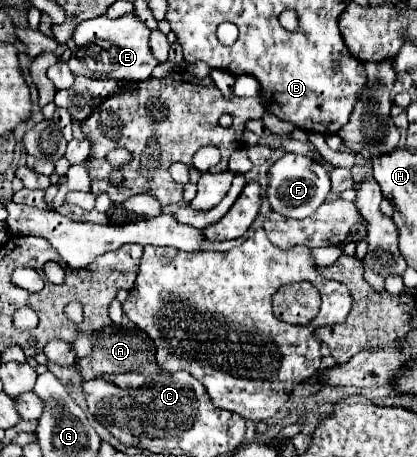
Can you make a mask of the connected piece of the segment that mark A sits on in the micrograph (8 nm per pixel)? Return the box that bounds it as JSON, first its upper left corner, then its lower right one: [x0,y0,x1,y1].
[76,326,158,380]

